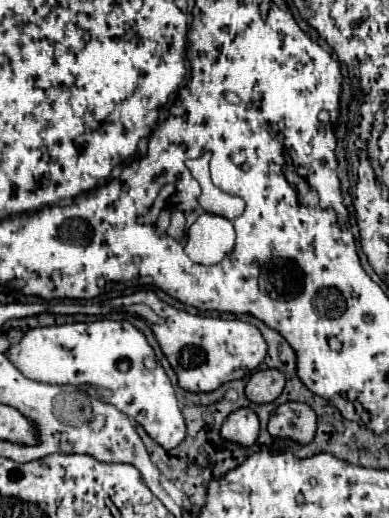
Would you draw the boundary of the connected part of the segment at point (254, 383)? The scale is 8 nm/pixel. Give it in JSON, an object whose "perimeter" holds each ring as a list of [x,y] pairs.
{"perimeter":[[[265,369],[251,375],[245,387],[245,397],[253,403],[275,401],[285,387],[285,377],[277,369]]]}

